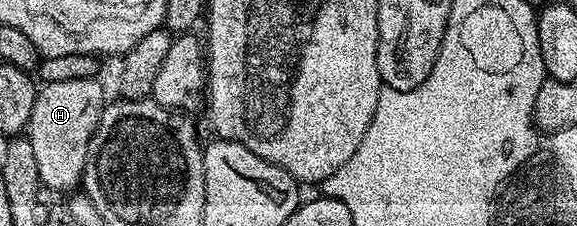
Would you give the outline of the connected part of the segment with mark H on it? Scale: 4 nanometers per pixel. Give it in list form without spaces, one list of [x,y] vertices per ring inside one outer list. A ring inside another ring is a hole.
[[[98,78],[70,79],[44,83],[38,88],[32,117],[25,138],[32,143],[34,160],[44,188],[71,193],[83,182],[83,170],[89,153],[89,141],[105,106],[103,87]]]

